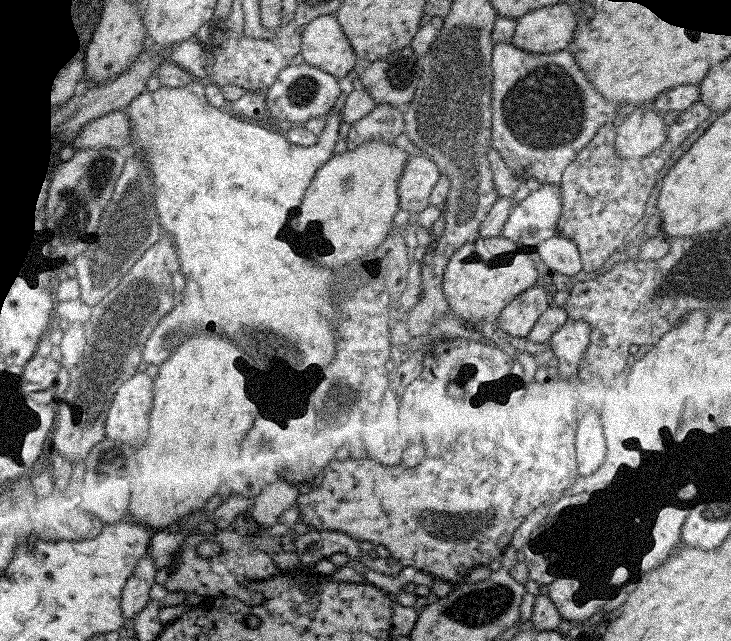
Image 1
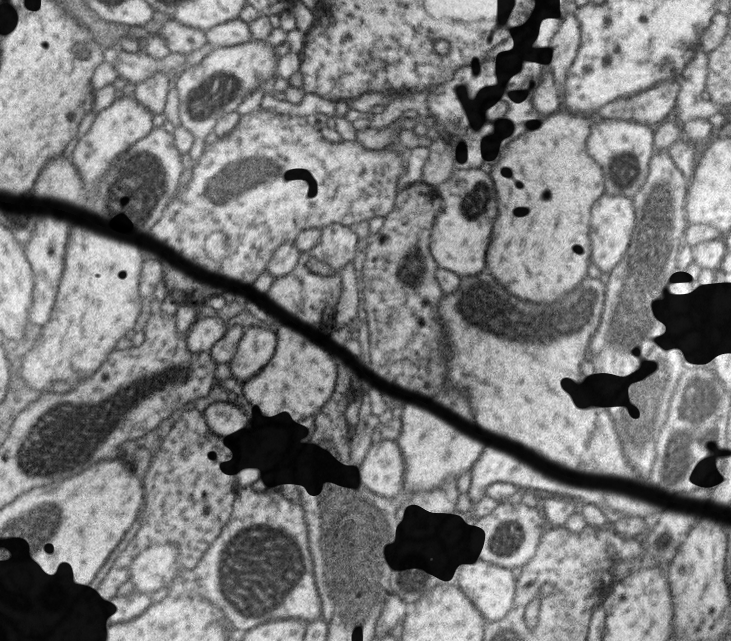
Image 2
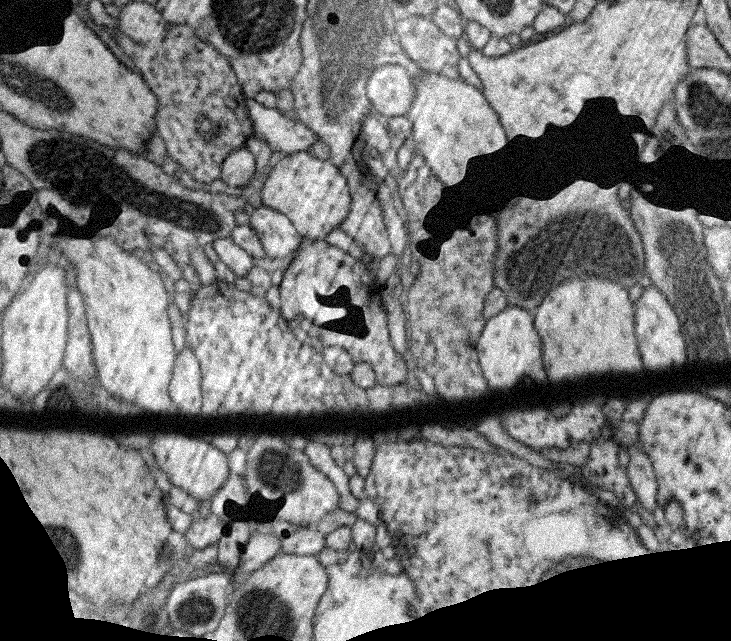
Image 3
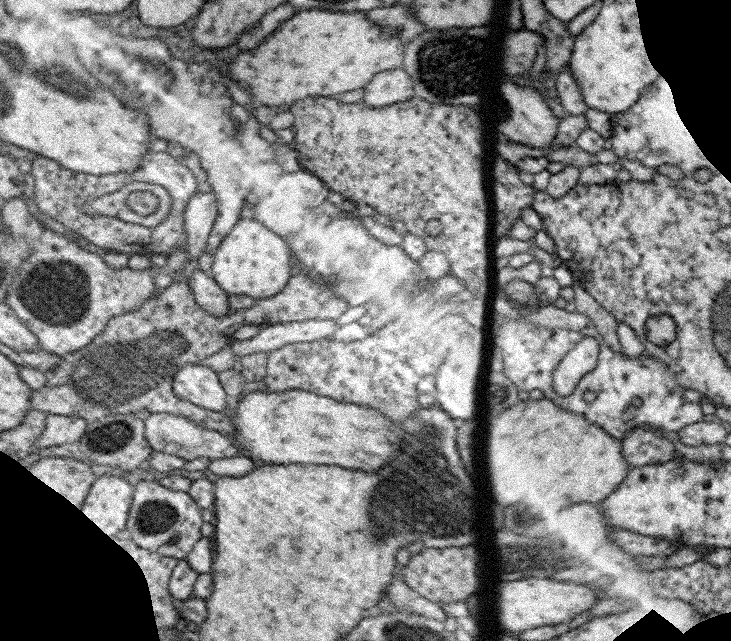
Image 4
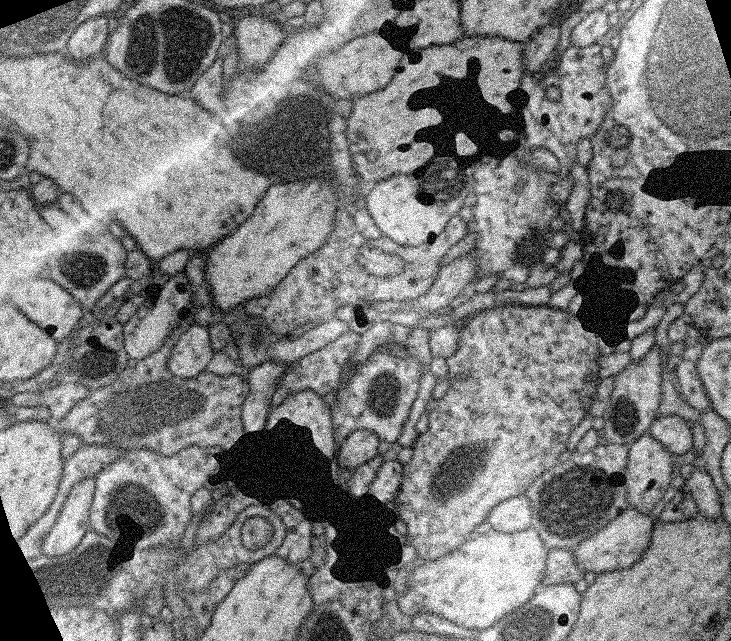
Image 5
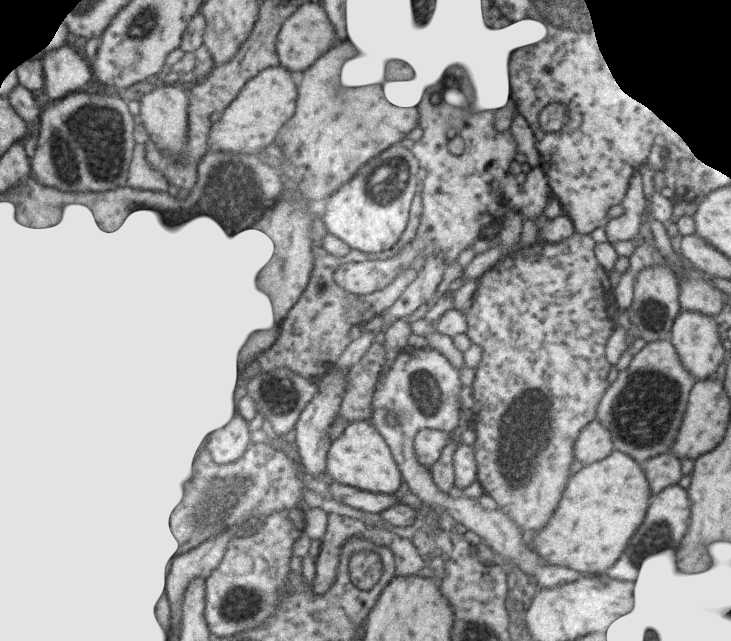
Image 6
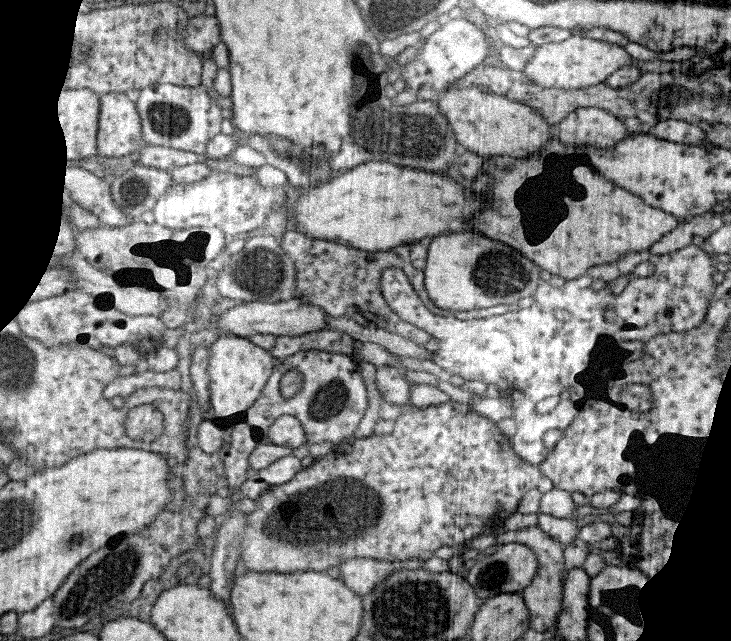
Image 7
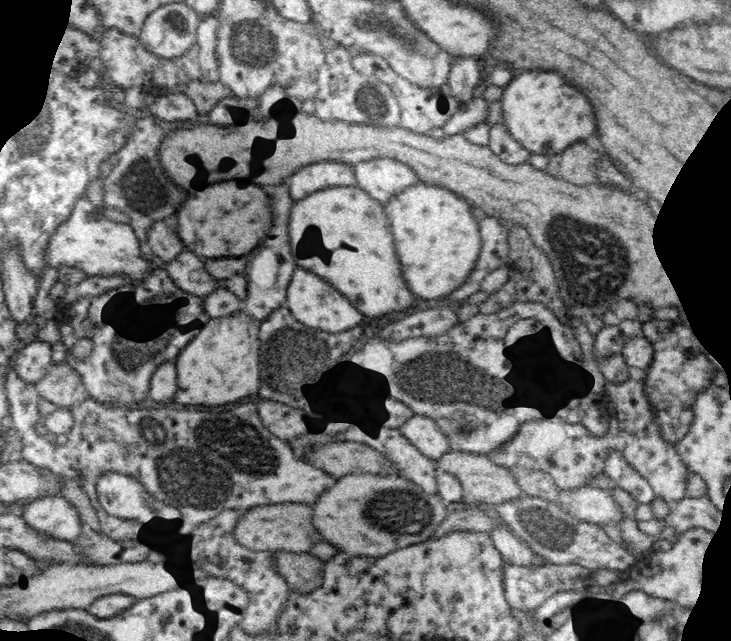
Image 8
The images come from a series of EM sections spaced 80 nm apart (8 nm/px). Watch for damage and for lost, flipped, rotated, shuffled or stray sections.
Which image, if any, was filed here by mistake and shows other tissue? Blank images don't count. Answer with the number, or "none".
8

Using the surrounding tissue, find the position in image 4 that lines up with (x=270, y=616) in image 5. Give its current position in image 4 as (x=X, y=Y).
(x=103, y=127)

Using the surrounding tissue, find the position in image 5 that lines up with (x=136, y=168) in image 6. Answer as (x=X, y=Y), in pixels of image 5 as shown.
(x=202, y=88)

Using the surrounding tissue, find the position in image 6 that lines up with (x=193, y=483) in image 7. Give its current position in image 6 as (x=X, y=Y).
(x=439, y=551)

